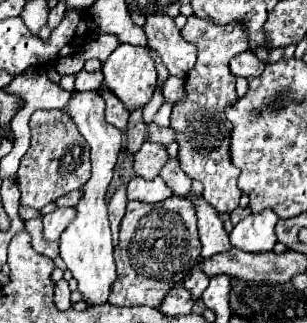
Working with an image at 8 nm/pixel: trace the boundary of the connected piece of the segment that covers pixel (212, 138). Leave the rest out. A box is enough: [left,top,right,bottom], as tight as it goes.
[172,16,248,212]

